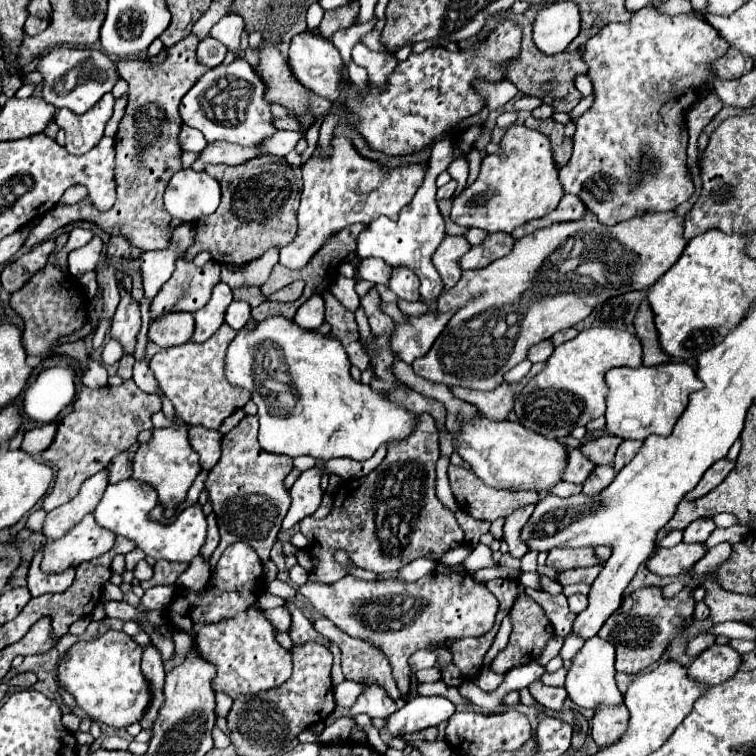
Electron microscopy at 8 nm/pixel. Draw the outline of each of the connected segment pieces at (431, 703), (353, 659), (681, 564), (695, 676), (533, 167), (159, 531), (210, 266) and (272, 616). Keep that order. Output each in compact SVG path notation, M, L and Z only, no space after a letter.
M415 695L405 703L405 707L401 707L389 717L389 723L385 725L385 729L393 737L397 737L397 735L405 735L405 731L409 733L409 731L435 727L447 721L453 713L455 713L455 705L445 697Z
M319 617L313 621L313 627L339 645L341 649L341 669L345 679L351 681L361 681L361 679L375 679L381 687L387 689L387 693L397 701L401 699L401 693L395 685L393 673L391 673L391 663L379 647L373 647L369 641L349 637L341 629L337 629L327 617Z
M679 543L671 549L663 549L663 547L657 547L653 557L647 559L645 567L655 573L655 575L663 575L663 577L677 577L685 571L689 571L703 555L705 555L705 545L701 543L695 543L695 545L689 545L689 543Z
M711 645L703 651L687 669L687 675L693 681L705 685L719 685L727 681L733 673L739 671L741 655L729 645Z
M511 125L501 141L501 149L501 157L487 155L483 159L477 181L453 199L453 223L477 227L485 233L511 233L515 227L551 213L563 197L551 141L543 133L525 125Z
M133 479L119 481L119 485L109 485L103 493L103 499L95 507L95 521L103 529L109 529L117 535L125 535L137 543L139 549L145 551L145 555L153 559L167 559L167 561L185 561L189 563L193 557L199 555L203 543L205 543L205 531L207 521L201 511L201 505L193 505L185 511L181 511L175 521L171 523L155 523L149 521L149 511L157 505L157 493L147 485Z
M181 255L175 263L171 279L161 287L151 303L151 317L159 317L171 311L195 313L209 301L217 283L219 265L215 265L215 261L209 261L203 267L195 267L193 263L185 261L185 255Z
M285 607L263 611L263 615L267 617L267 621L271 621L271 625L275 625L277 631L289 631L289 627L291 627L291 615L289 615L289 611Z

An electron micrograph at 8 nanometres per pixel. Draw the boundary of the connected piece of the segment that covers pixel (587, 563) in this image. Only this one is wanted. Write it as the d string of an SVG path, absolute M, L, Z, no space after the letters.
M555 547L549 551L549 567L553 571L567 571L575 567L593 567L593 565L603 565L605 561L595 557L593 547L583 547L583 549L571 549L571 547Z

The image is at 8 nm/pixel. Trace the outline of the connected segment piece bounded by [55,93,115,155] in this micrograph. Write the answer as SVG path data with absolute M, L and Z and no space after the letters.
M107 93L99 105L91 107L83 115L75 115L69 109L59 109L57 125L65 131L65 149L71 155L83 155L93 149L101 137L107 121L113 115L113 95Z

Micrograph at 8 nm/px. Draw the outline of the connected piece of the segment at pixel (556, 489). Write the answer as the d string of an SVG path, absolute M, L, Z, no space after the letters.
M561 481L559 485L553 485L553 487L551 487L551 493L553 493L553 495L557 495L557 497L571 497L571 495L581 493L581 485Z

